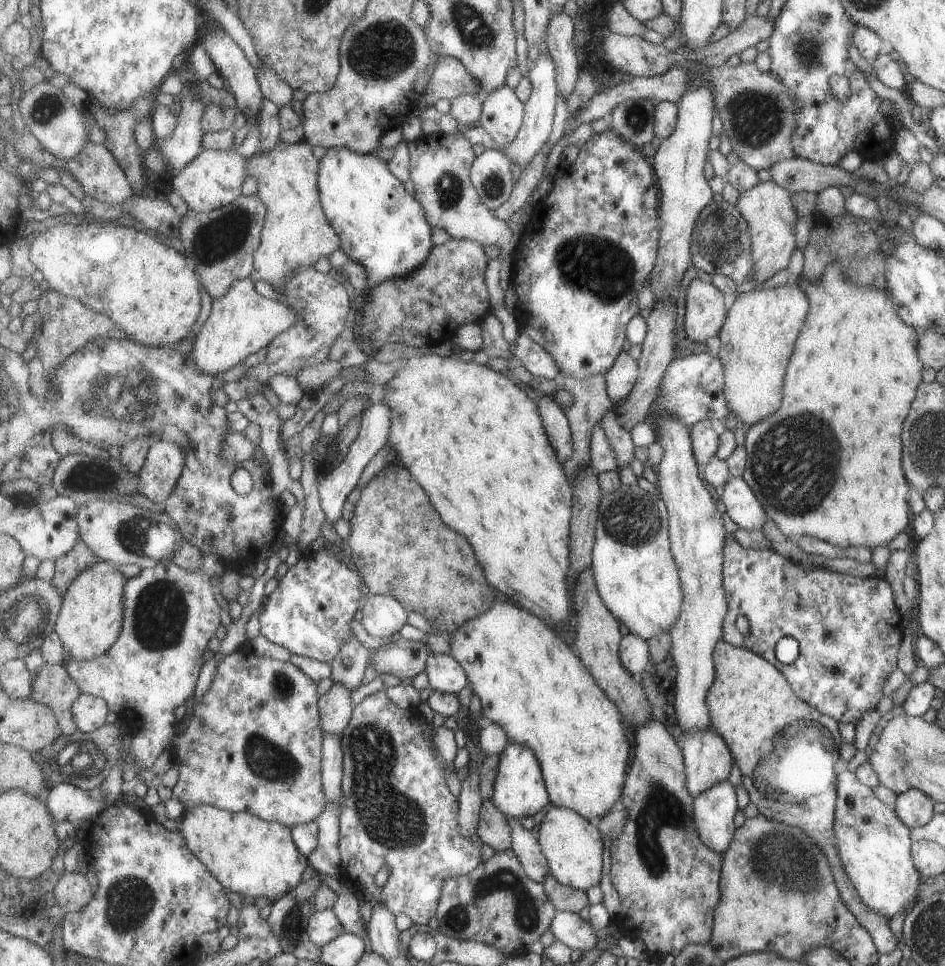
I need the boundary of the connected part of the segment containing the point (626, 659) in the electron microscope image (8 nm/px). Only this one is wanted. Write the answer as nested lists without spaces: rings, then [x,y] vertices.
[[[629,631],[623,636],[620,647],[620,658],[623,666],[635,677],[642,678],[643,670],[651,662],[651,646],[649,640],[641,638],[639,634]]]

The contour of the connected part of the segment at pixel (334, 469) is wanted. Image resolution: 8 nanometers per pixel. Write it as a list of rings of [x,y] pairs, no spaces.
[[[383,401],[379,404],[371,405],[362,414],[362,428],[360,436],[350,447],[350,452],[345,456],[338,466],[332,466],[325,471],[320,480],[320,496],[322,499],[322,508],[325,510],[326,519],[332,523],[337,522],[343,516],[343,506],[347,502],[347,498],[351,496],[351,492],[355,490],[357,482],[361,480],[363,470],[367,468],[367,464],[371,462],[373,456],[377,456],[381,449],[388,444],[388,437],[391,431],[393,410]]]

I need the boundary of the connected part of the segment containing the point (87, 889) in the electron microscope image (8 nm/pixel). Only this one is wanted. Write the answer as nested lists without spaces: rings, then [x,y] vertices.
[[[65,872],[55,889],[56,904],[65,914],[82,911],[96,896],[85,873]]]

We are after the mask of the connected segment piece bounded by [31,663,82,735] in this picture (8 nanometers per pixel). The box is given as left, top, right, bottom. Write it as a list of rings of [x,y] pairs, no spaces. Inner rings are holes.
[[[44,663],[35,677],[31,698],[53,710],[64,735],[78,731],[72,707],[82,692],[65,665]]]

